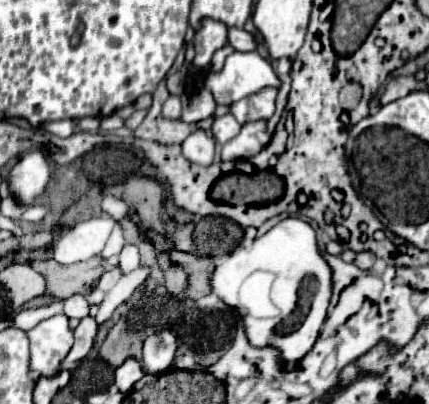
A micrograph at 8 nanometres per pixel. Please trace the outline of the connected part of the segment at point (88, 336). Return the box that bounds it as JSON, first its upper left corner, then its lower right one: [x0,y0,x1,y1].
[63,316,99,370]

